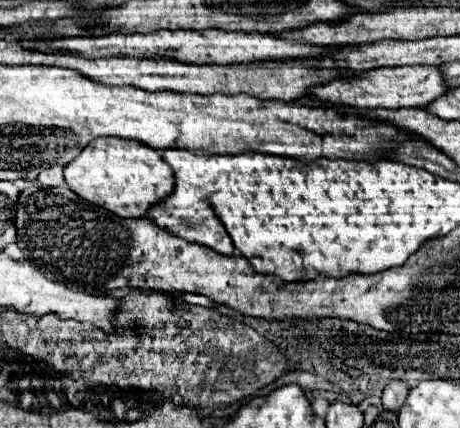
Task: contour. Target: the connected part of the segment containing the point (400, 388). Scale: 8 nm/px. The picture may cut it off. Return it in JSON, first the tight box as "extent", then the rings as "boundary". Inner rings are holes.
{"extent":[382,380,408,412],"boundary":[[[390,380],[382,392],[382,404],[386,410],[398,412],[408,396],[408,386],[404,380]]]}

